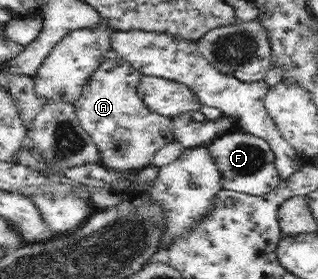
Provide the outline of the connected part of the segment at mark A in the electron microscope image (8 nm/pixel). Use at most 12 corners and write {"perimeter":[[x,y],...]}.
{"perimeter":[[112,47],[73,104],[121,172],[152,166],[176,140],[149,109],[143,75]]}

